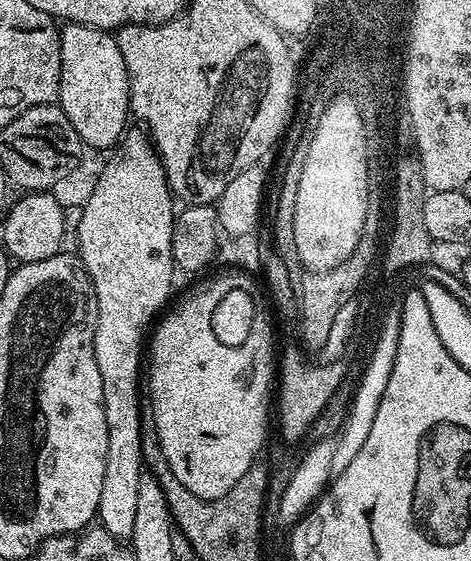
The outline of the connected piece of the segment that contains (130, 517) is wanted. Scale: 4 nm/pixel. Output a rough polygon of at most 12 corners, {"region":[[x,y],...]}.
{"region":[[125,132],[76,225],[98,299],[98,521],[131,538],[149,326],[172,293],[174,194]]}

